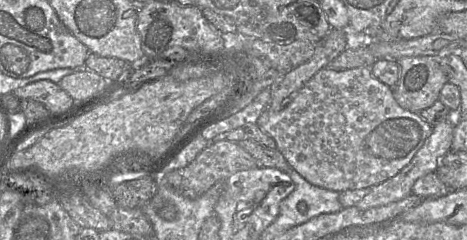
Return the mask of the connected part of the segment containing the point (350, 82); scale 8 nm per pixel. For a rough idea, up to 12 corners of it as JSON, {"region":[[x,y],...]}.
{"region":[[370,67],[256,124],[309,183],[374,187],[432,132]]}

